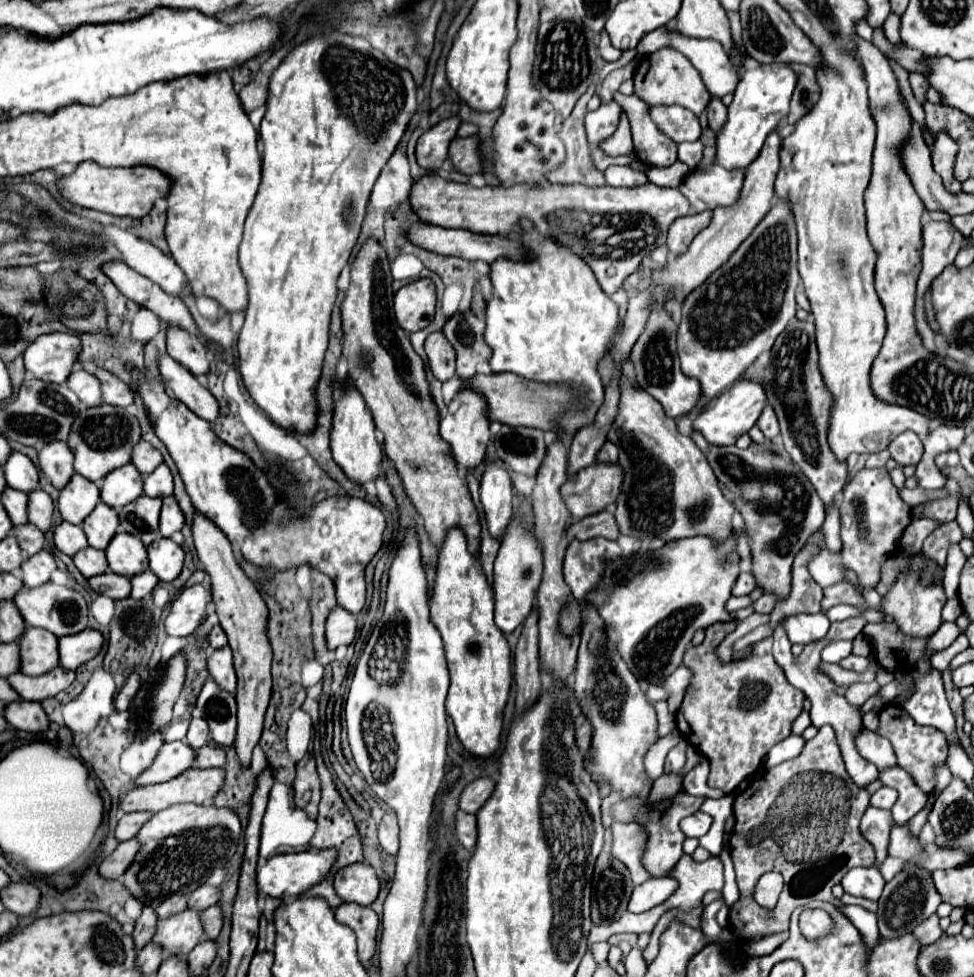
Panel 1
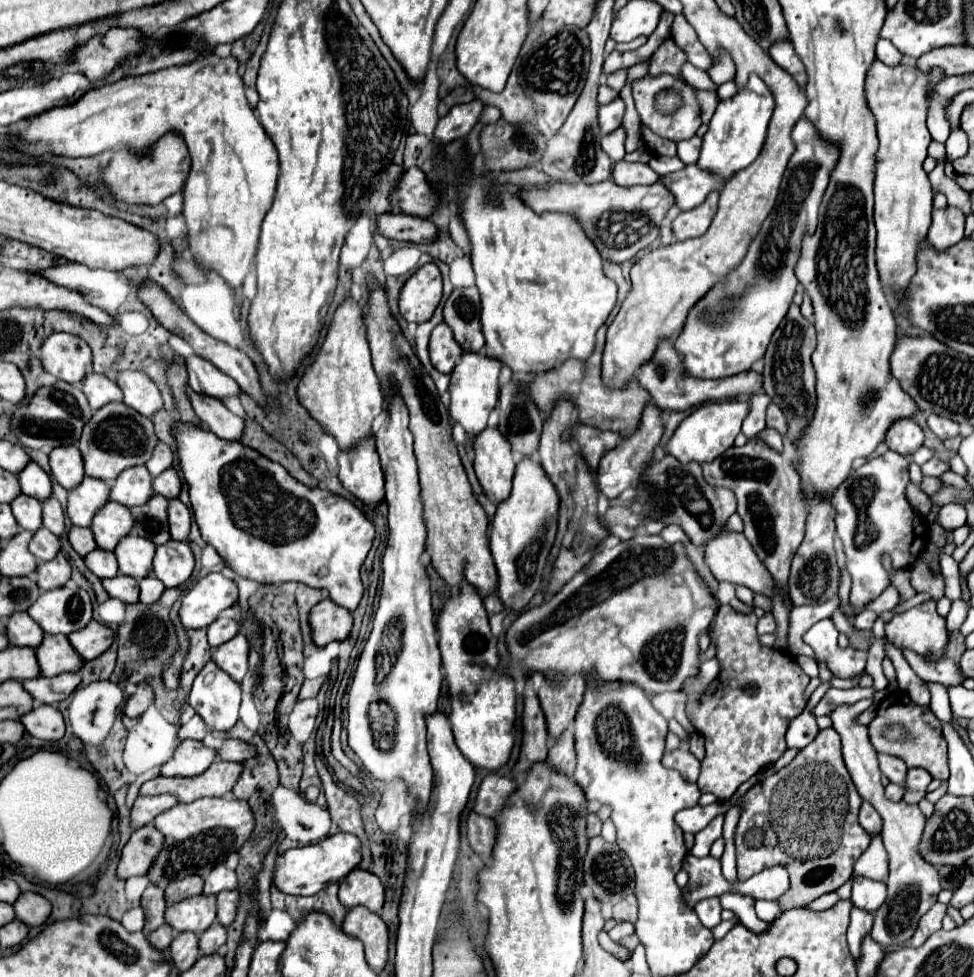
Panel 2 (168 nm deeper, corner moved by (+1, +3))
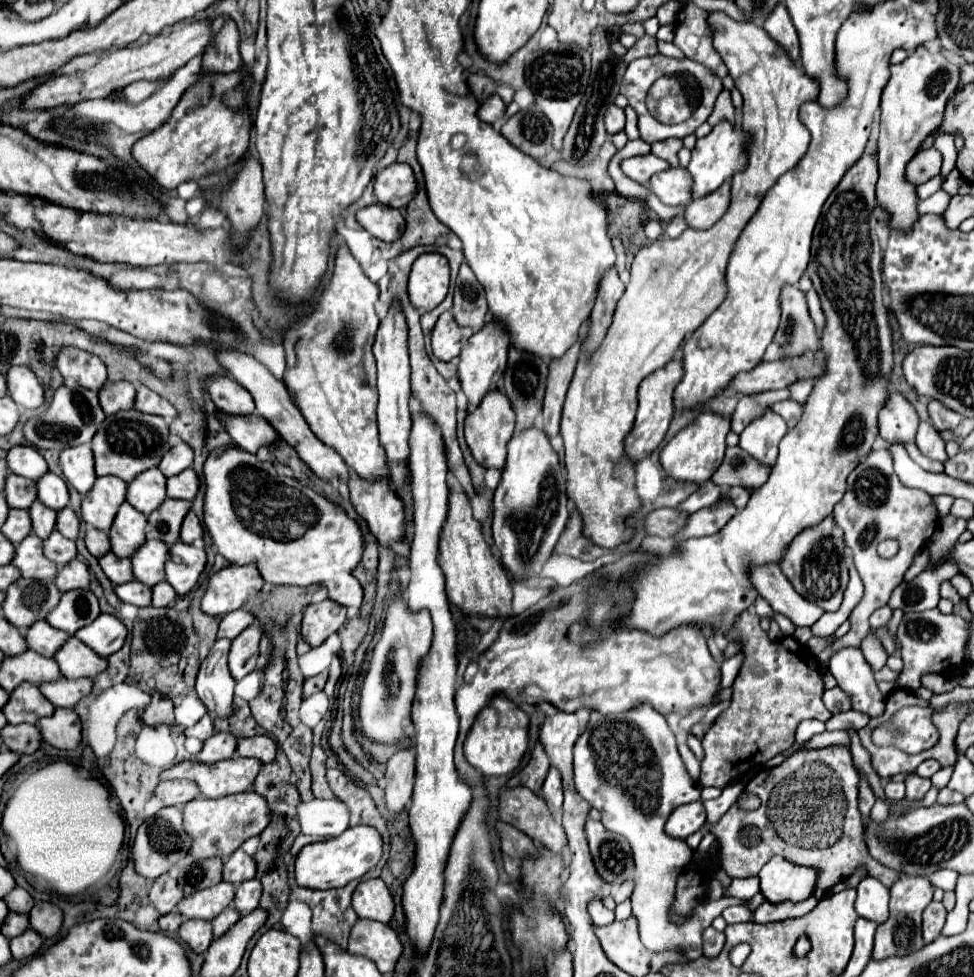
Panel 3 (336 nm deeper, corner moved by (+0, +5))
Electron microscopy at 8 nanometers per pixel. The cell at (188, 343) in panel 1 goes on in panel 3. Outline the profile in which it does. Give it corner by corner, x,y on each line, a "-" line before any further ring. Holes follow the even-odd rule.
208,377
206,379
208,393
216,407
226,415
250,415
254,413
252,395
234,383
230,377

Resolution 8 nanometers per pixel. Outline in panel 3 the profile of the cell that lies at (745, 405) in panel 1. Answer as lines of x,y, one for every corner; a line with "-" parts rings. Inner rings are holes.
702,413
698,419
682,429
662,451
660,451
660,465
666,473
668,479
676,483
696,483
702,485
710,481
710,477
716,473
718,465
724,459
724,449
726,449
726,435
730,431
730,423
714,413

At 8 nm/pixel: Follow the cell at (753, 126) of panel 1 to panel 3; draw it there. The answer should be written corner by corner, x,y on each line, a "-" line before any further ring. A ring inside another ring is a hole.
728,121
718,123
710,135
696,141
696,147
692,149
692,159
686,167
686,171
692,177
692,199
706,197
708,193
716,191
726,179
730,179
734,173
746,167
746,141
748,135
744,131
734,131
734,127
728,125

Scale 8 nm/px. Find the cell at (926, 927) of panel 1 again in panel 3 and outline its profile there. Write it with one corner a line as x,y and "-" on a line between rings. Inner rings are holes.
932,901
924,909
924,925
922,925
922,931
924,931
924,941
926,943
934,941
940,935
942,927
944,927
944,921
946,921
946,909
944,909
944,905

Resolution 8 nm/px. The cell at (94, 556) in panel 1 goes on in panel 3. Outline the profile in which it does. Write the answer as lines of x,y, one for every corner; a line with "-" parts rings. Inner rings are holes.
106,553
106,555
100,559
100,567
104,569
104,573
108,575
108,579
110,579
114,585
122,585
122,583
128,583
128,581
134,579
130,559
114,557
114,553

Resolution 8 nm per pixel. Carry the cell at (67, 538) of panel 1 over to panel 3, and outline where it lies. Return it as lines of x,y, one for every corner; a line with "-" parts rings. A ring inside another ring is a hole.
88,527
86,531
86,547
94,557
104,557
106,553
110,553
110,537
106,531

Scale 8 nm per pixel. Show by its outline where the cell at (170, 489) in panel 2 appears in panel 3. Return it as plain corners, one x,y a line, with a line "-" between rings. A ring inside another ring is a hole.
186,469
180,475
168,477
168,497
172,499
188,499
192,501
198,495
200,479
194,469

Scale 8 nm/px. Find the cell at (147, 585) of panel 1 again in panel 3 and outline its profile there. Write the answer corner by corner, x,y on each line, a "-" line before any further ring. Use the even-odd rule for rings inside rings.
162,581
160,585
154,585
152,591
154,591
154,595
152,595
152,605
154,607
168,607
178,597
178,593
166,581

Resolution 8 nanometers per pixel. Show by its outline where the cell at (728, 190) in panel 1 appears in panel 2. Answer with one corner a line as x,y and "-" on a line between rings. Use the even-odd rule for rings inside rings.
687,165
681,171
669,173
661,179
661,183
673,193
675,203
681,211
695,209
697,205
705,203
709,193
723,187
717,175
709,175
709,171
701,171
697,165

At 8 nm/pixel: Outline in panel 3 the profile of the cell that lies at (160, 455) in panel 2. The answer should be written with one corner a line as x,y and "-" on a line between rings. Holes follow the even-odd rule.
180,443
180,445
172,447
172,449
164,455
164,459
162,459
162,463
158,465
158,469
160,469
166,477
170,477
170,475
178,475
178,473
182,473
184,469
188,469
188,467
192,465
192,461
194,461
194,451
192,451
186,443

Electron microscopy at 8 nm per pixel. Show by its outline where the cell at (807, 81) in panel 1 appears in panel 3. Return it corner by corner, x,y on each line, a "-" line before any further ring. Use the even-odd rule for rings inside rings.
778,5
774,13
764,21
764,29
770,33
774,41
778,41
794,61
800,59
800,45
798,45
798,33
794,29
794,23
790,21
790,15
786,13
786,5

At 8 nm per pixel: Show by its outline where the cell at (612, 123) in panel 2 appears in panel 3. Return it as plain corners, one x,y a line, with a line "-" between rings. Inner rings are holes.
610,105
606,109
606,115
604,115
604,123
606,123
606,131
608,135
614,135
614,133
620,133
624,129
624,109
616,107
616,105

